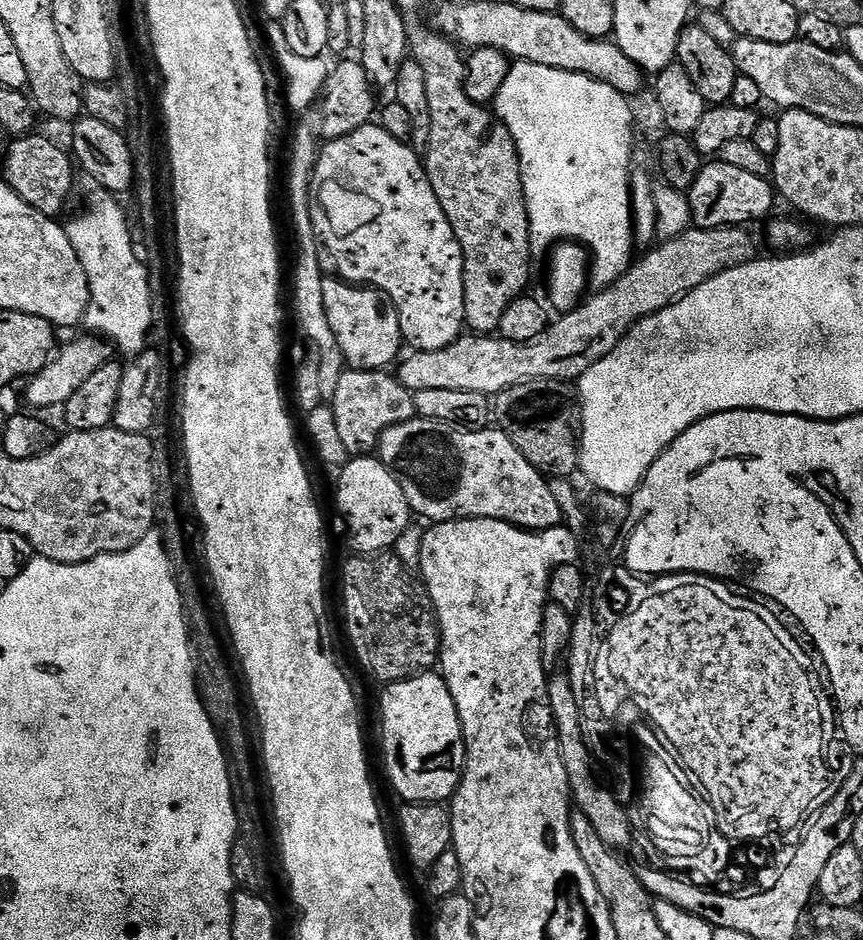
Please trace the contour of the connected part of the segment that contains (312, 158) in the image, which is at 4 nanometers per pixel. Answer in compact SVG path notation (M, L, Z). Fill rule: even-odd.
M304 124L296 132L296 141L292 144L292 169L288 172L288 196L292 199L292 224L296 227L296 236L300 239L300 253L296 256L296 269L292 272L292 308L296 311L296 320L309 340L311 347L318 354L322 370L318 373L318 382L322 386L324 400L331 402L334 390L338 390L338 378L346 370L346 361L338 342L334 338L334 330L330 330L330 318L326 318L326 302L322 298L322 286L326 273L320 269L321 249L318 247L316 231L312 228L310 214L310 193L312 191L312 171L316 169L318 155L317 133L308 124Z

